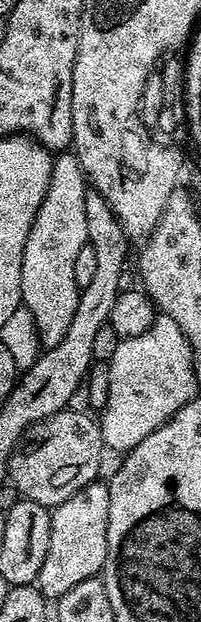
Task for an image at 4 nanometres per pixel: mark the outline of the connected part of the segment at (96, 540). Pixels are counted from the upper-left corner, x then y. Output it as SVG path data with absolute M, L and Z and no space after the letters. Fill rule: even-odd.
M94 482L81 485L71 498L67 498L67 502L52 509L51 542L35 581L46 600L56 602L71 590L71 586L83 582L83 578L98 575L104 569L105 559L109 556L107 514L110 506L108 483Z

